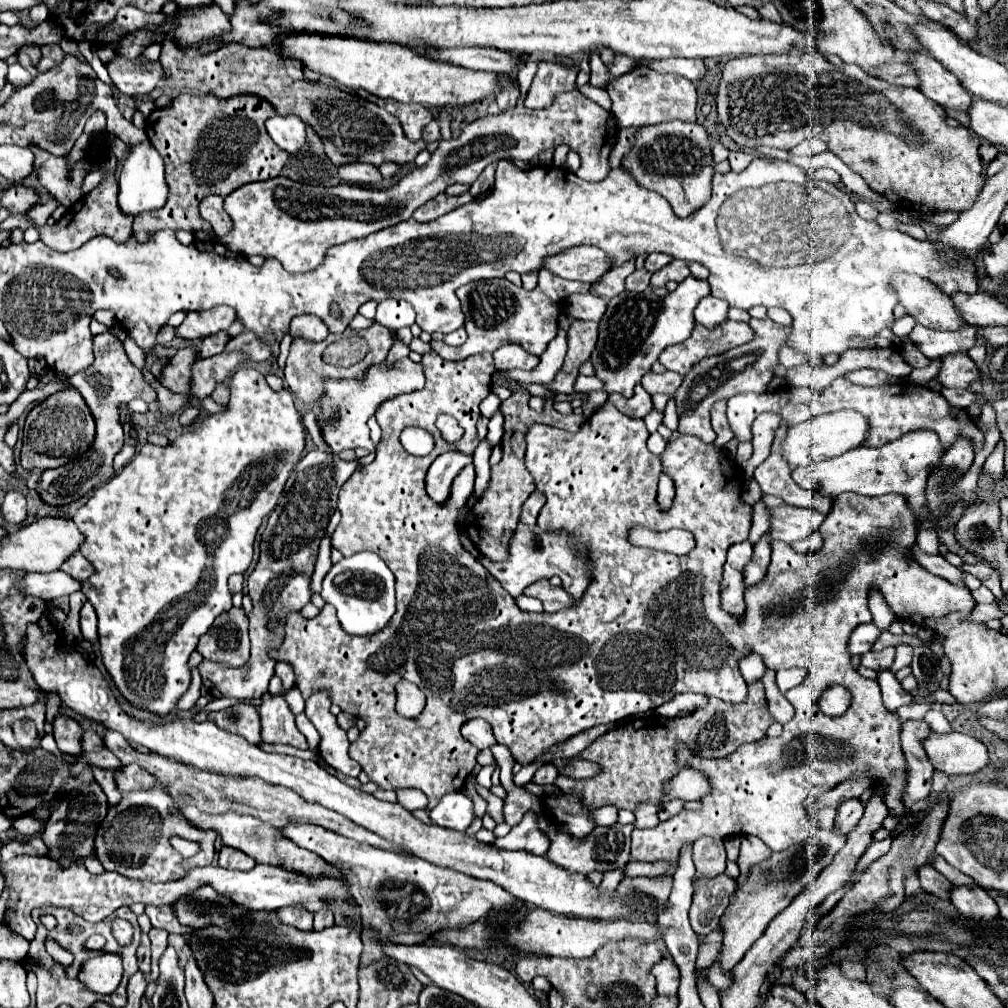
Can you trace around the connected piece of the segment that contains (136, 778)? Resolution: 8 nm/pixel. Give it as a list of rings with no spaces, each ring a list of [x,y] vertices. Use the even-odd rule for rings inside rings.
[[[127,764],[127,766],[119,766],[115,772],[115,782],[117,782],[117,788],[121,794],[129,794],[129,792],[139,792],[139,790],[151,790],[153,786],[161,788],[167,796],[169,794],[169,788],[163,786],[151,772],[147,772],[145,768],[141,768],[139,764]]]

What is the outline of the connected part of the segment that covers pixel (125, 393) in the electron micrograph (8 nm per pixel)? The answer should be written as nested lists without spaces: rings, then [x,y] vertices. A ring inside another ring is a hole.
[[[111,332],[93,336],[93,352],[95,352],[95,362],[79,376],[73,376],[71,384],[81,392],[81,396],[89,404],[91,412],[97,416],[97,440],[93,442],[93,448],[89,448],[89,452],[85,452],[85,456],[71,460],[63,468],[43,472],[43,482],[41,482],[39,494],[51,506],[69,504],[69,502],[85,496],[89,490],[97,488],[99,484],[105,484],[107,480],[111,480],[113,456],[121,450],[119,406],[123,406],[127,400],[137,398],[149,405],[157,398],[155,390],[149,384],[145,384],[141,372],[127,358],[121,340],[115,338]]]

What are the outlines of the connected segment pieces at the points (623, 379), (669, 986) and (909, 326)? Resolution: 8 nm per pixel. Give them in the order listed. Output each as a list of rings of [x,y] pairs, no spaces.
[[[689,276],[683,280],[675,292],[665,298],[659,298],[653,292],[623,292],[609,300],[607,312],[599,322],[599,342],[591,356],[595,364],[597,378],[605,382],[605,392],[621,392],[625,398],[633,396],[633,388],[641,382],[641,378],[651,372],[653,362],[657,362],[659,354],[689,336],[695,328],[693,310],[699,300],[709,296],[709,284],[703,280],[695,280]]]
[[[665,958],[661,964],[655,964],[653,976],[657,978],[657,992],[661,996],[677,996],[677,992],[679,992],[679,970],[675,968],[673,960]]]
[[[907,314],[907,316],[903,316],[903,318],[897,318],[897,320],[893,322],[891,330],[895,332],[895,336],[905,338],[905,336],[909,336],[909,334],[911,334],[911,330],[915,328],[915,324],[917,324],[917,322]]]

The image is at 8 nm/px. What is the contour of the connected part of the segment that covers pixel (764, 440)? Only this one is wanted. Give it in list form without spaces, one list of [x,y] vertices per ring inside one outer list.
[[[763,412],[753,422],[753,456],[745,464],[741,464],[747,478],[753,476],[753,470],[769,456],[769,448],[773,442],[773,434],[777,430],[779,416],[775,412]]]

